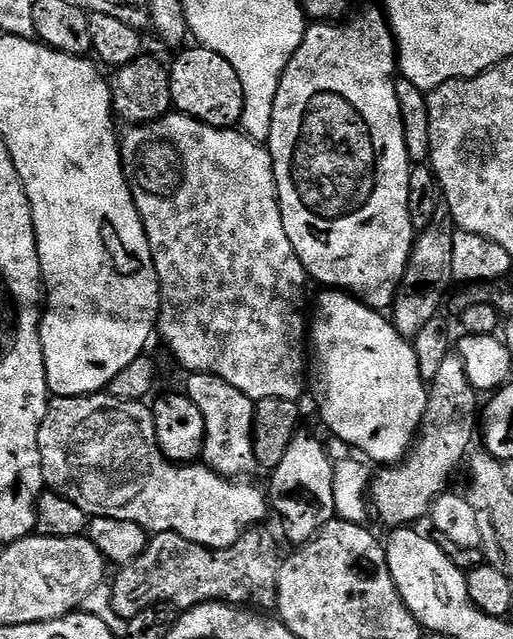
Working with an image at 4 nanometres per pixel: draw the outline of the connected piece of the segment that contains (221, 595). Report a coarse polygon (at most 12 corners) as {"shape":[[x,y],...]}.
{"shape":[[157,533],[110,581],[128,622],[154,603],[272,611],[282,553]]}

